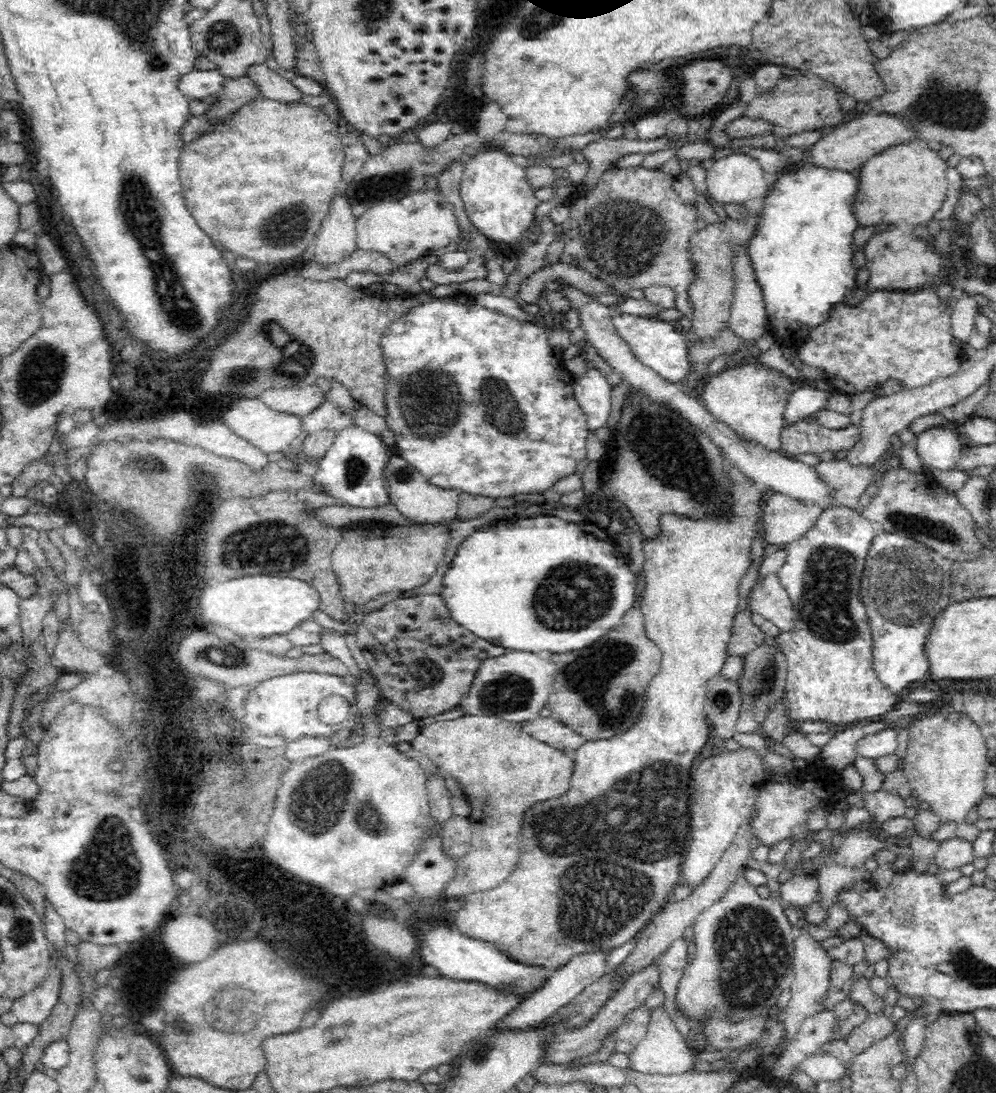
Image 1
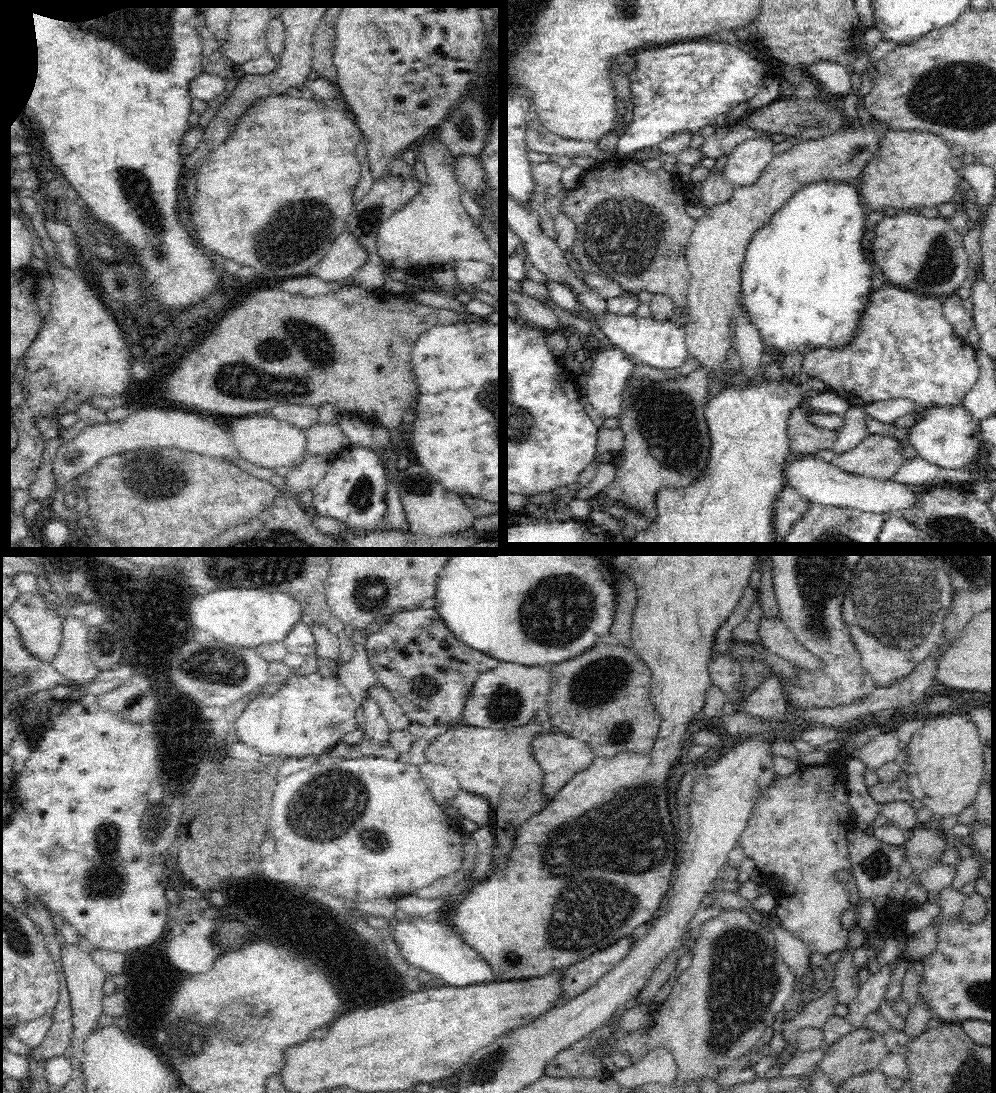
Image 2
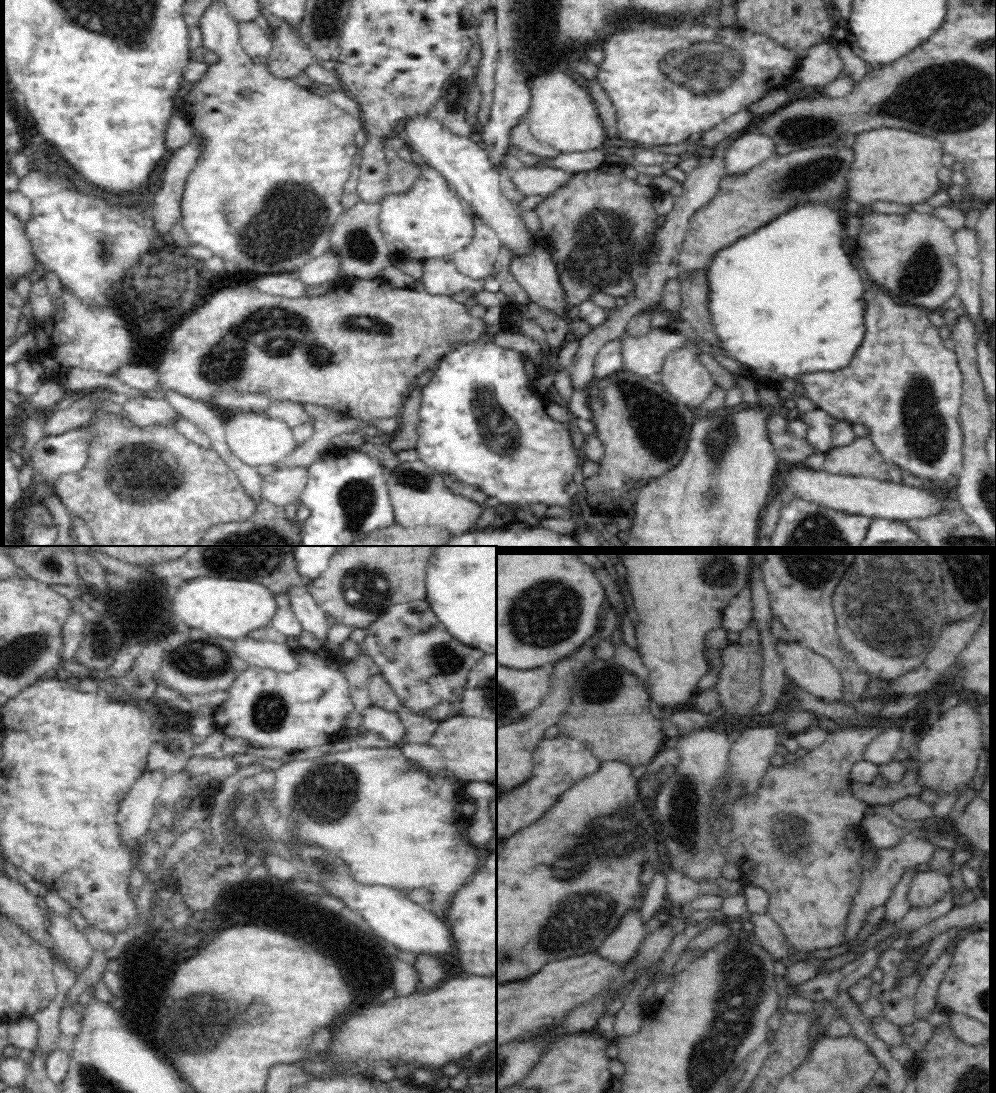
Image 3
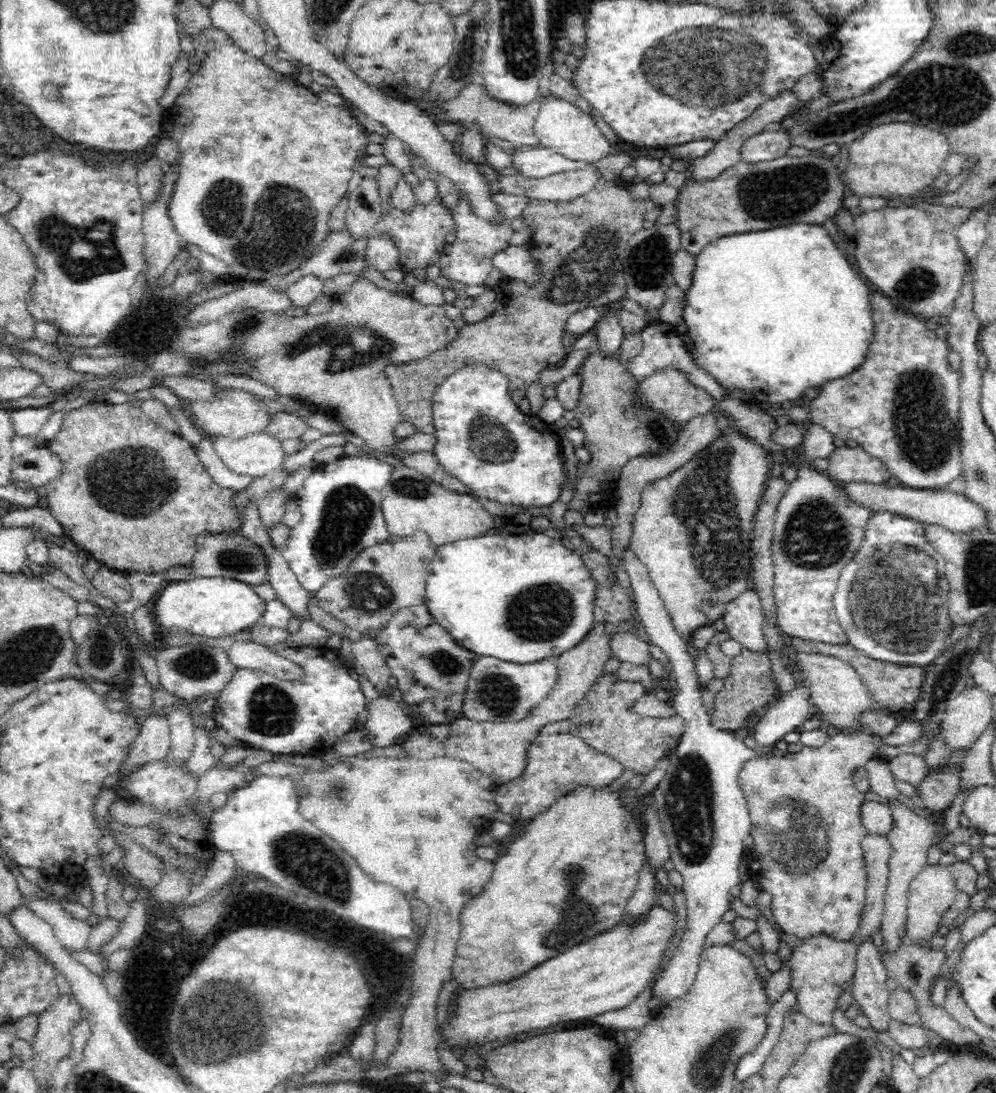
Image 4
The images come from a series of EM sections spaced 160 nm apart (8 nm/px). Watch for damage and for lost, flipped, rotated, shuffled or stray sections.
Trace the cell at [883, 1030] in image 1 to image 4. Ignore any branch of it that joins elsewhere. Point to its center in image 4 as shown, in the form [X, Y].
[837, 1074]

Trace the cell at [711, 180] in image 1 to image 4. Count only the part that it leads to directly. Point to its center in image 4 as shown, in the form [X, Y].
[772, 143]

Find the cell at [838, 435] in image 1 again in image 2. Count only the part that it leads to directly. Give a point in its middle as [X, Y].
[807, 438]

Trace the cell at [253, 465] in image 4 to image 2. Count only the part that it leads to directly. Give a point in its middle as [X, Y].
[269, 443]

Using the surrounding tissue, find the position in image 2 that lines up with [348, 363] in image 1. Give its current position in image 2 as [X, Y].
[359, 370]

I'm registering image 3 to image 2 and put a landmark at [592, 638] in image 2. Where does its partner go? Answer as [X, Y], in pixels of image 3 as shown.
[590, 637]

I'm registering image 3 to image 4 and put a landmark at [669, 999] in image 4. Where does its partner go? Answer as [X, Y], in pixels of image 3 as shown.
[662, 1007]

